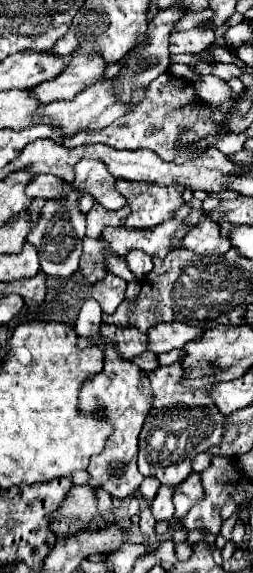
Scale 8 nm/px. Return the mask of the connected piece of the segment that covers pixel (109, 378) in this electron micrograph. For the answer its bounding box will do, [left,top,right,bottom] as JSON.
[80,347,154,499]

